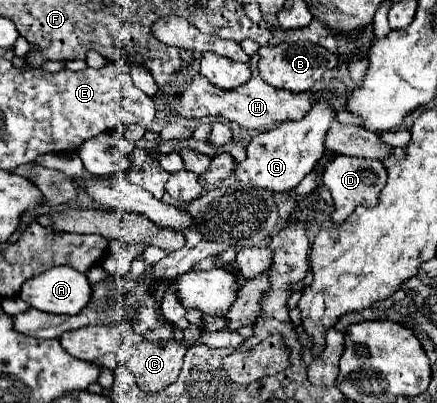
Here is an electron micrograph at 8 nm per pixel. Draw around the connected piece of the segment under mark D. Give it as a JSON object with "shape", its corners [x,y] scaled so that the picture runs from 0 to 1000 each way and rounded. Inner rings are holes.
{"shape":[[[767,387],[753,412],[744,412],[739,427],[739,457],[753,467],[762,496],[767,496],[767,526],[757,531],[757,551],[767,561],[785,556],[785,546],[799,541],[799,531],[817,511],[854,511],[863,501],[863,486],[872,467],[886,452],[886,422],[872,397],[840,397],[840,392],[812,392],[812,387]]]}

